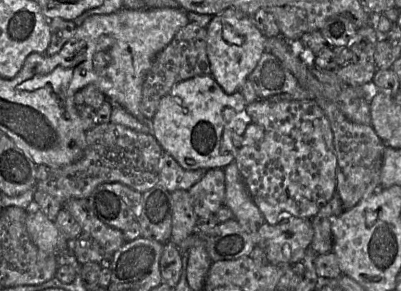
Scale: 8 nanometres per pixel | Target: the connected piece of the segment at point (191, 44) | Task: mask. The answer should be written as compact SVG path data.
M188 23L176 34L170 44L157 54L146 75L140 102L143 121L151 122L161 99L177 83L197 76L210 75L210 73L211 69L207 55L207 29L193 23Z

